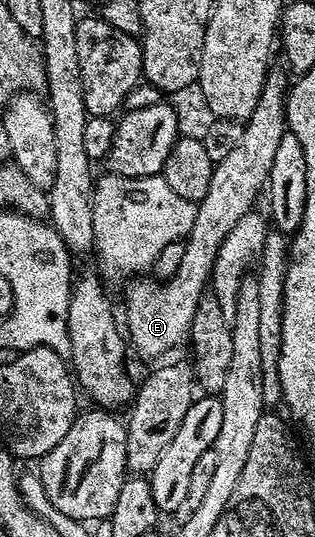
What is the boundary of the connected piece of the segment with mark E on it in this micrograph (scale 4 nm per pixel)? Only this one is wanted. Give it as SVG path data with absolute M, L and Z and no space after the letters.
M274 71L272 77L267 78L264 83L259 103L249 119L245 120L242 140L235 152L228 153L224 161L214 164L208 193L196 204L197 215L188 236L184 259L175 275L162 282L138 277L130 281L135 283L126 287L124 327L133 350L135 347L142 359L162 361L170 357L165 355L189 344L192 319L196 317L196 307L207 290L220 245L224 245L224 239L228 237L228 233L232 233L232 225L236 225L236 221L240 221L240 217L244 217L257 204L254 202L257 201L258 194L261 191L263 194L267 186L272 157L276 157L280 137L288 134L284 87L282 91L282 82L285 81L287 72L283 71Z

